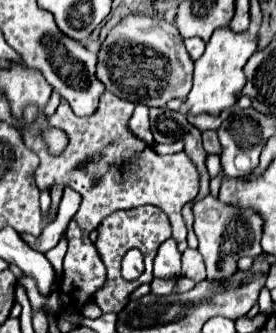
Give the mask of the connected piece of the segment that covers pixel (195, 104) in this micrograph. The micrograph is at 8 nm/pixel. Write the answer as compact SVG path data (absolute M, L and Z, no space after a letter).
M218 28L206 44L206 52L194 62L194 86L188 94L190 114L220 114L224 108L236 104L236 94L244 88L244 64L256 52L258 40L248 32L232 32L230 28Z

